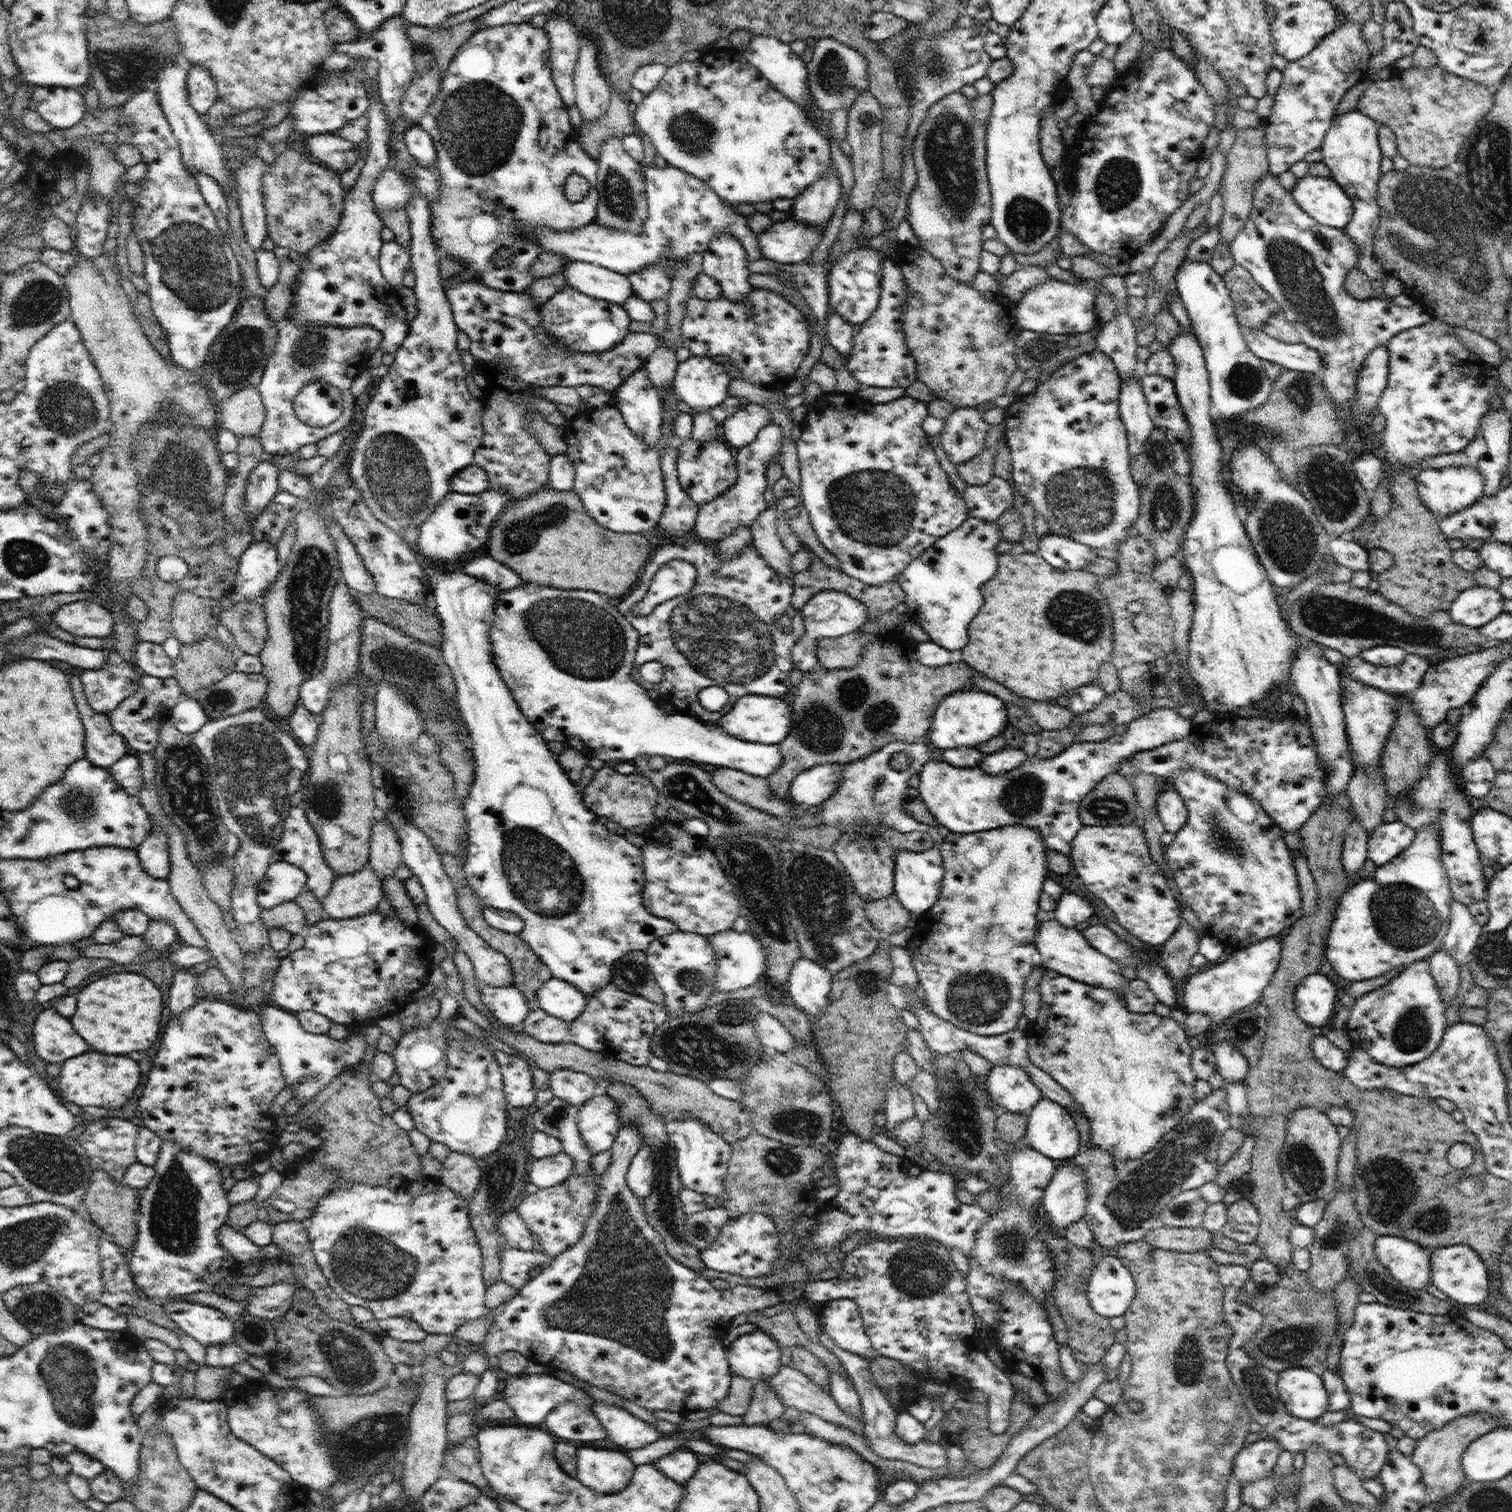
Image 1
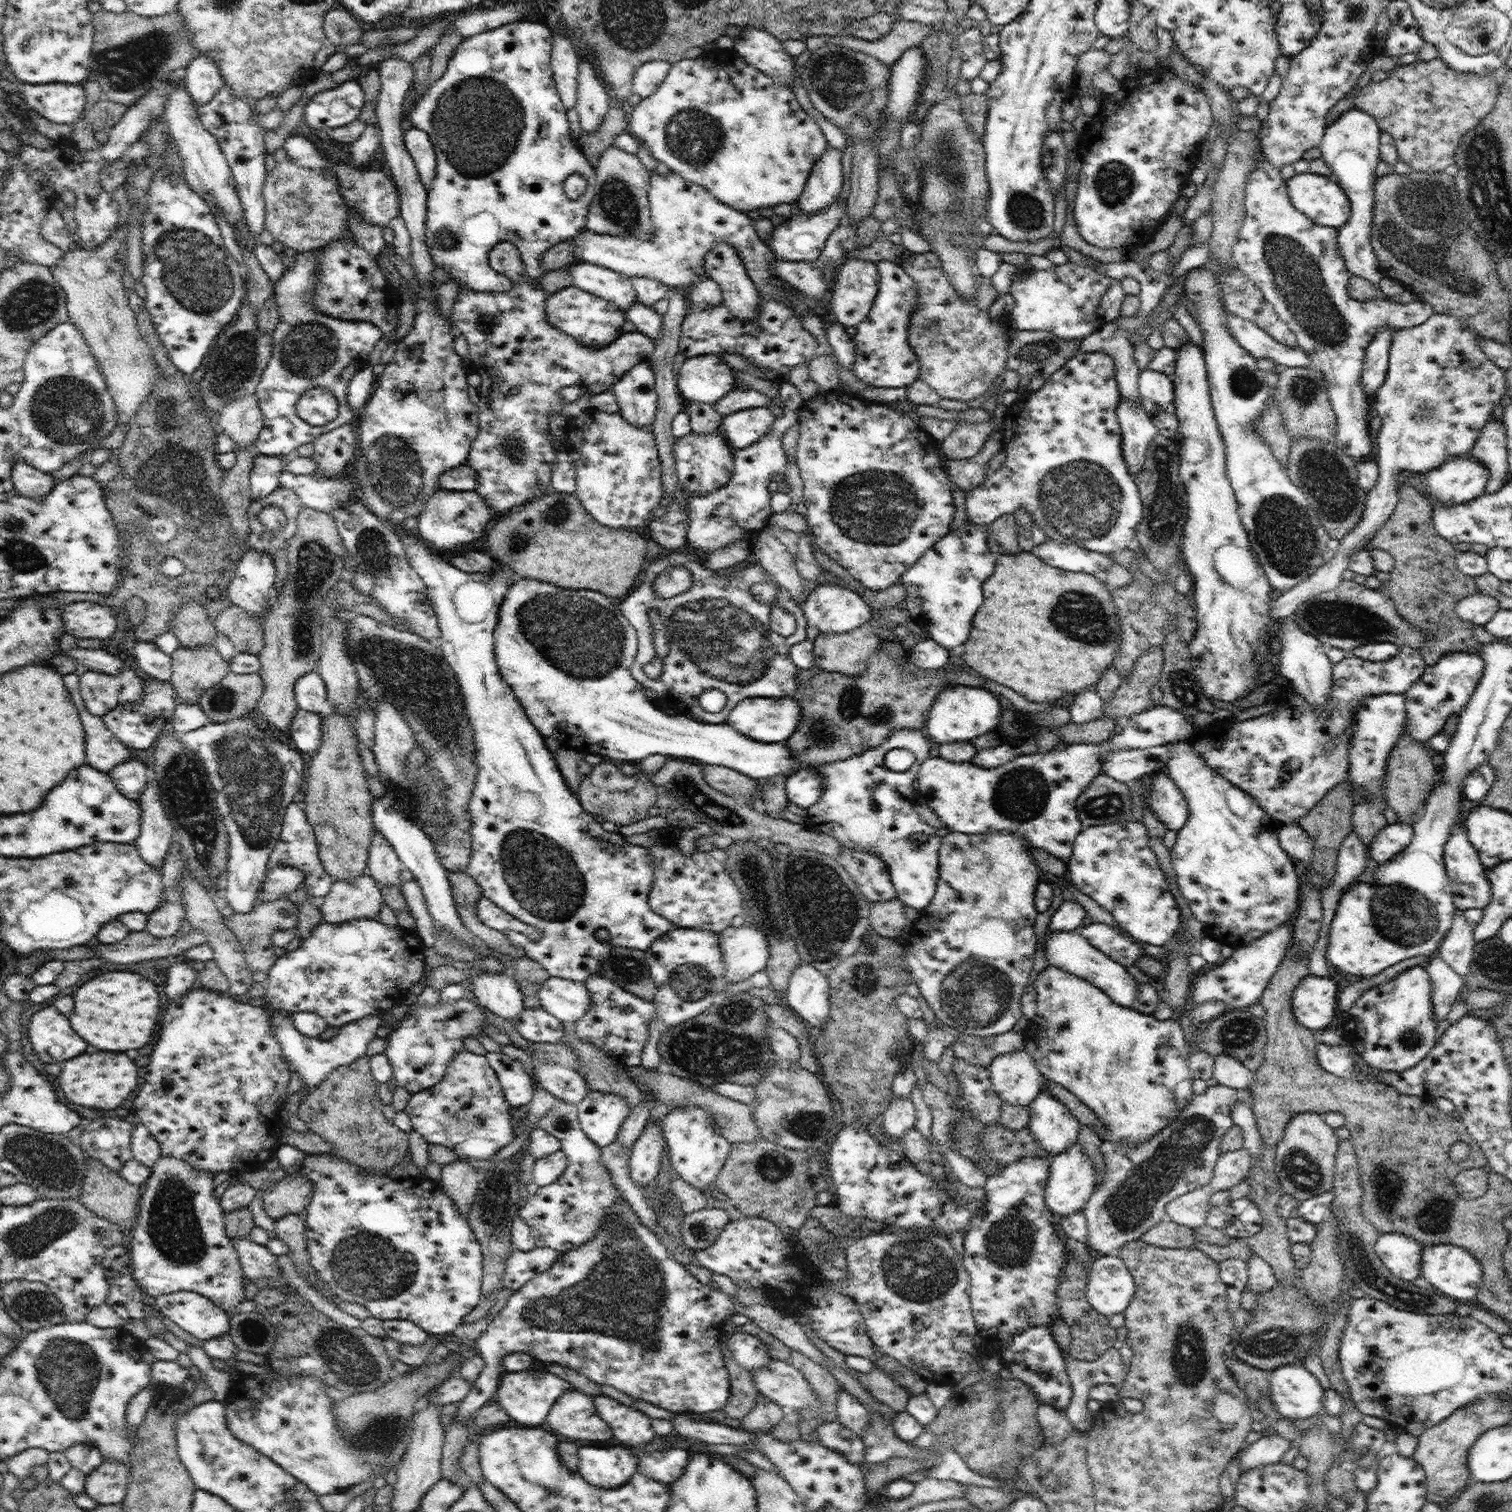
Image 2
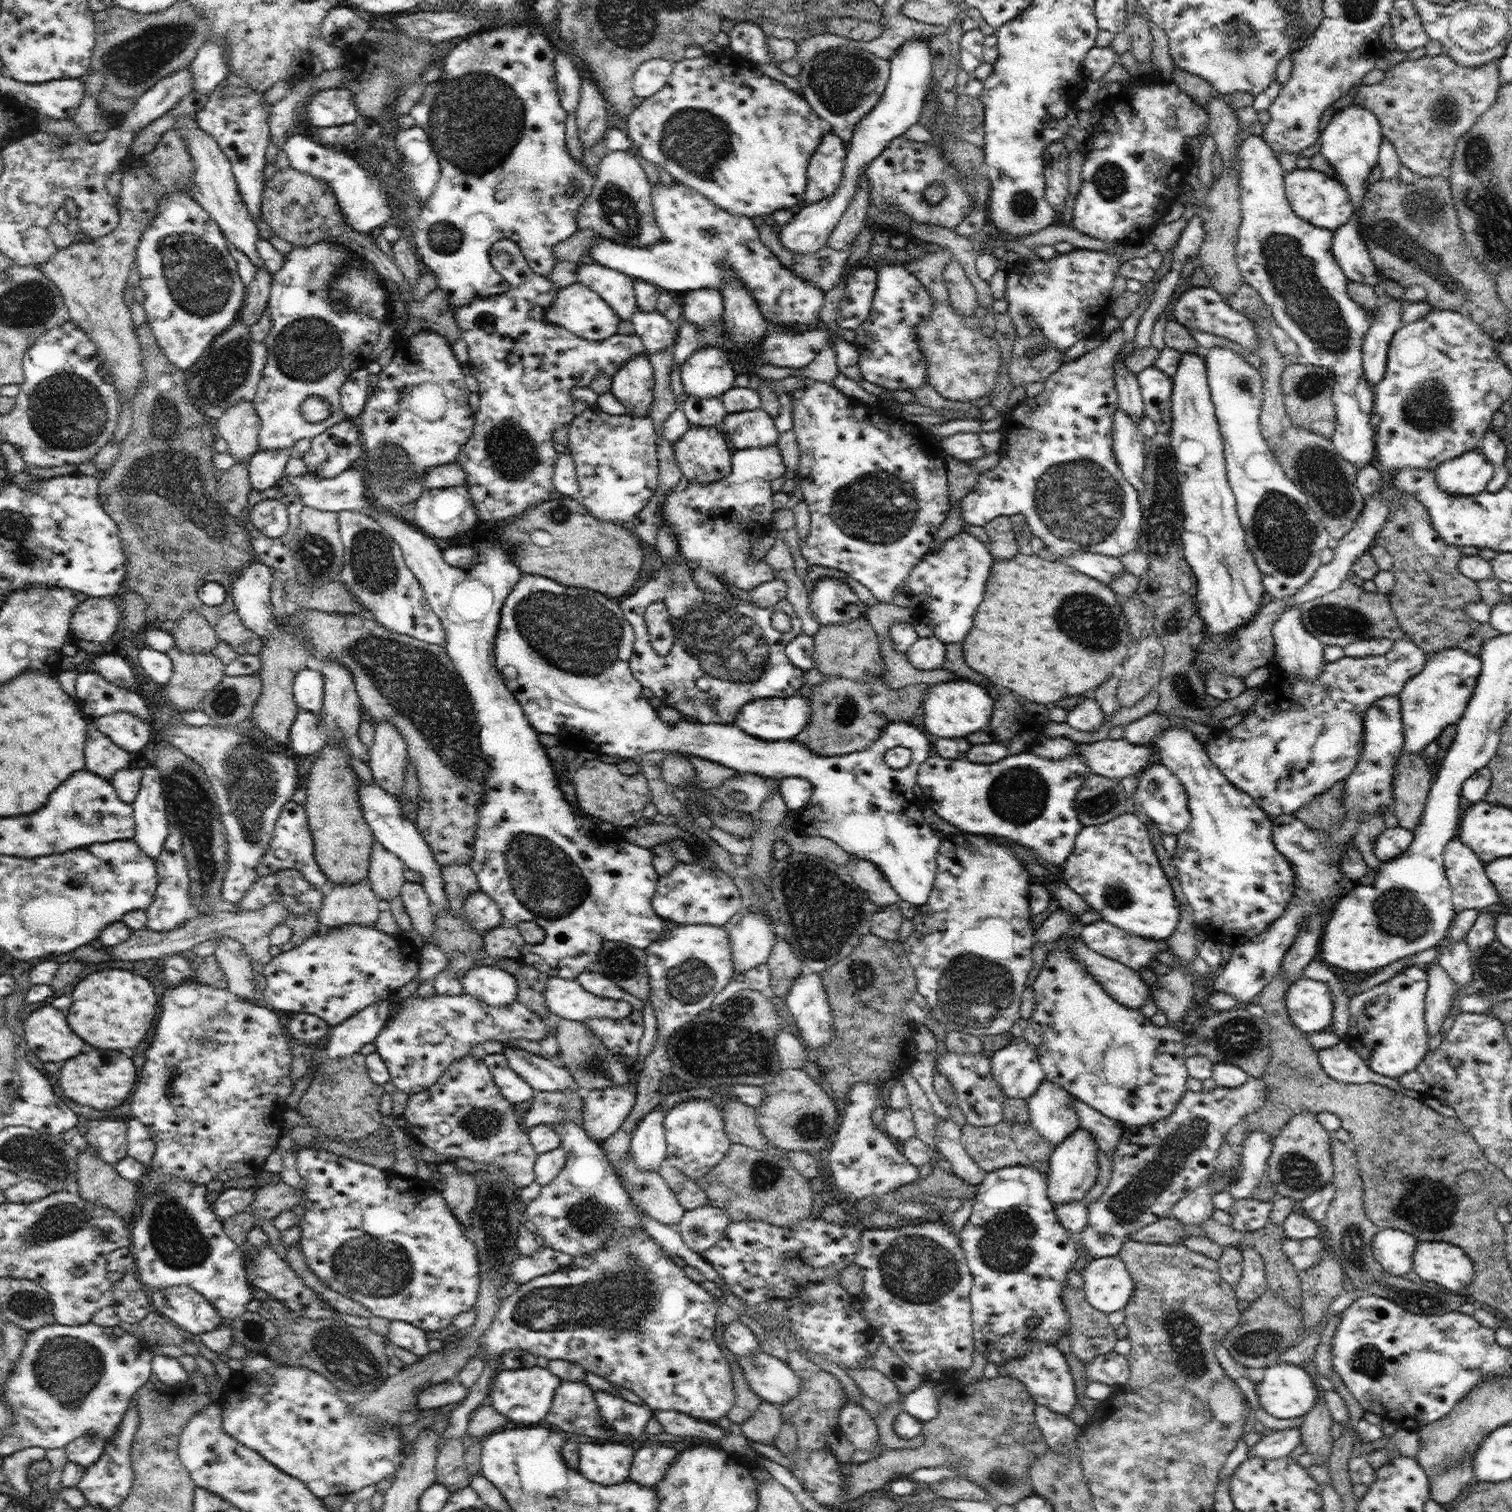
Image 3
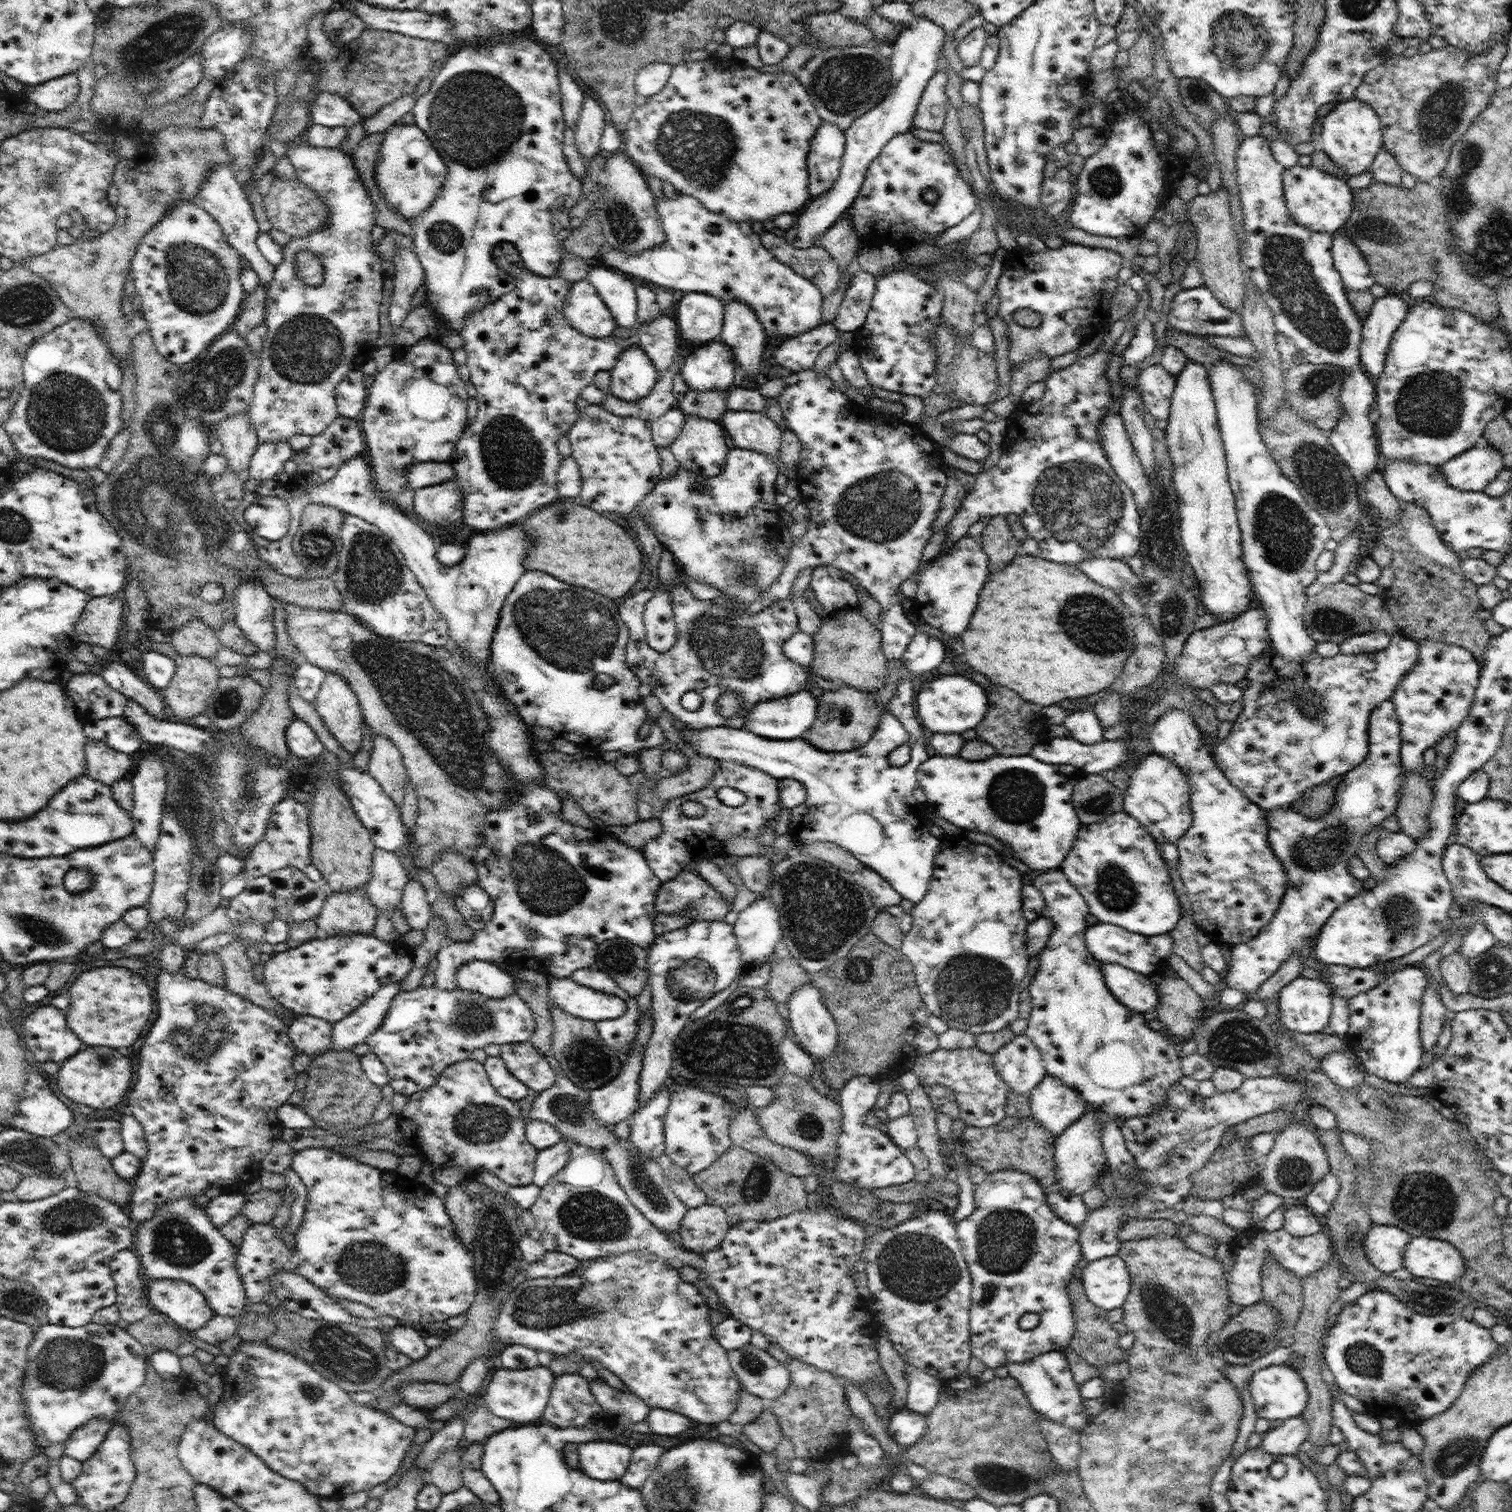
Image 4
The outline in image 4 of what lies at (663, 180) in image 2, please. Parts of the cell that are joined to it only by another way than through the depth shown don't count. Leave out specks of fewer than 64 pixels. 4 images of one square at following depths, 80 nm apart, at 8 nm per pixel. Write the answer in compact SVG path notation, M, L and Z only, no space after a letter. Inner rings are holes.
M681 192L672 197L656 199L657 213L662 222L665 240L662 245L646 248L636 254L616 252L605 247L603 262L610 268L627 276L641 277L645 282L650 281L670 290L688 292L702 292L716 296L724 304L736 300L748 304L760 319L766 331L768 341L772 339L789 339L811 331L824 322L820 309L823 298L820 290L806 277L798 275L792 268L778 261L766 248L763 248L759 234L752 230L751 223L733 221L708 210L698 199Z

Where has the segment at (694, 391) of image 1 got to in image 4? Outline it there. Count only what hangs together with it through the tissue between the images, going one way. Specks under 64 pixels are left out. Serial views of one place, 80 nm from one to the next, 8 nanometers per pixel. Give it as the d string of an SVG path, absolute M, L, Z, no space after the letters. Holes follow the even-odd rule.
M712 339L705 344L694 347L694 351L684 360L680 367L680 375L690 389L700 391L720 390L727 392L734 387L735 356L732 349L721 339Z

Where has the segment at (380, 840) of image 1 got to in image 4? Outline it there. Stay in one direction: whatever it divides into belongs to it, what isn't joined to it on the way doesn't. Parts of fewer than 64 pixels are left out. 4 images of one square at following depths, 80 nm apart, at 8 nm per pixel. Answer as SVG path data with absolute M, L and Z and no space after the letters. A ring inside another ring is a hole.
M380 848L374 850L372 874L364 887L378 912L392 914L401 904L403 888L409 880L404 863L396 853Z

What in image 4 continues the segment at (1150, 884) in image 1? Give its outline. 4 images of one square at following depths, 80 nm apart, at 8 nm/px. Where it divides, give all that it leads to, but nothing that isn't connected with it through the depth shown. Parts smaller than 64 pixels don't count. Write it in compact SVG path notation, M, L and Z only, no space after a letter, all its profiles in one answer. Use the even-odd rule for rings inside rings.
M1124 810L1092 824L1081 823L1074 847L1060 869L1084 897L1089 913L1100 923L1156 936L1170 932L1182 916L1159 845L1146 828Z

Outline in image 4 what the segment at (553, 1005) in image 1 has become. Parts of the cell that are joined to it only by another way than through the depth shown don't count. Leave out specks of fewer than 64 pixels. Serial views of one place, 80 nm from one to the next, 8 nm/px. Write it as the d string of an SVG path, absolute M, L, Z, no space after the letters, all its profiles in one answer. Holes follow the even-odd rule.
M570 977L549 982L551 1003L586 1021L612 1020L627 1011L623 998L577 984Z

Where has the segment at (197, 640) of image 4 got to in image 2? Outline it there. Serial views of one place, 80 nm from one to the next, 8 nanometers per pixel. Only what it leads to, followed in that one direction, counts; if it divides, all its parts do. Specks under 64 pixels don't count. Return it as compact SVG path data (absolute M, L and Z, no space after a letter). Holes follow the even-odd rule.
M184 601L173 620L173 632L180 646L200 647L215 642L216 627L209 618L208 609L198 601Z

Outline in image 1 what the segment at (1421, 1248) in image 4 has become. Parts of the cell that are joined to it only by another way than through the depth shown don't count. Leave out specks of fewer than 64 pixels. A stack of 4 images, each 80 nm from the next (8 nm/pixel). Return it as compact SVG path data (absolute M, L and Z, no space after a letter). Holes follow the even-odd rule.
M1455 1244L1450 1247L1435 1249L1430 1254L1431 1282L1436 1288L1462 1304L1480 1304L1489 1297L1489 1274L1478 1256L1470 1246Z

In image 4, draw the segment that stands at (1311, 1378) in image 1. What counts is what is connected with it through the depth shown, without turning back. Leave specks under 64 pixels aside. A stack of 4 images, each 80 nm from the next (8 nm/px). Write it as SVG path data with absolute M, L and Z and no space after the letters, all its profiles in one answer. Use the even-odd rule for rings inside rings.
M1271 1364L1252 1375L1249 1382L1250 1392L1254 1398L1255 1409L1259 1417L1268 1420L1286 1420L1303 1414L1308 1404L1309 1392L1304 1379L1288 1364Z

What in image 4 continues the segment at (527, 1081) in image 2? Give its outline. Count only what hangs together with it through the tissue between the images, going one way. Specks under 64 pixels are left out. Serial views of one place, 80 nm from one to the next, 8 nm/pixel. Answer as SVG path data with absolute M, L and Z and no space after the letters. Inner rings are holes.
M488 1057L483 1062L488 1078L492 1086L510 1100L520 1100L528 1096L529 1086L520 1082L506 1067L504 1061L499 1057Z

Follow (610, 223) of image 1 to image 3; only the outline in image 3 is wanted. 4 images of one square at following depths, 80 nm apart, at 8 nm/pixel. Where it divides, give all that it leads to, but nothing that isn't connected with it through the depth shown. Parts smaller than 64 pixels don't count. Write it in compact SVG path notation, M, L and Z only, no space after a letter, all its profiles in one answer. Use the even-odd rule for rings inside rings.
M607 151L595 176L592 192L577 212L578 229L594 229L602 239L618 244L650 246L662 240L651 203L653 187L646 177L636 154L630 151Z

